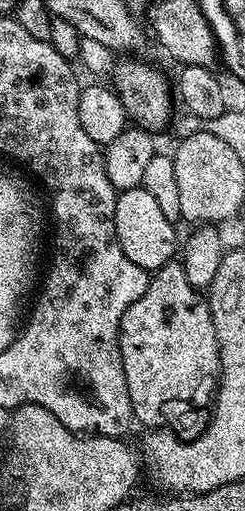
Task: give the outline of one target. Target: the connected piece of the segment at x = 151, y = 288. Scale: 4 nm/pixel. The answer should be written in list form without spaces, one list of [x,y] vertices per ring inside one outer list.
[[[173,262],[151,273],[146,294],[142,294],[142,298],[138,298],[138,302],[134,302],[134,306],[130,306],[130,310],[126,310],[126,314],[120,319],[120,353],[122,354],[124,373],[126,374],[126,390],[130,394],[135,423],[137,425],[145,424],[143,427],[148,430],[166,428],[180,440],[197,440],[208,428],[210,409],[213,407],[218,391],[220,382],[220,347],[216,341],[214,322],[212,321],[210,306],[205,293],[199,288],[190,286],[190,282],[184,273],[183,263]]]

